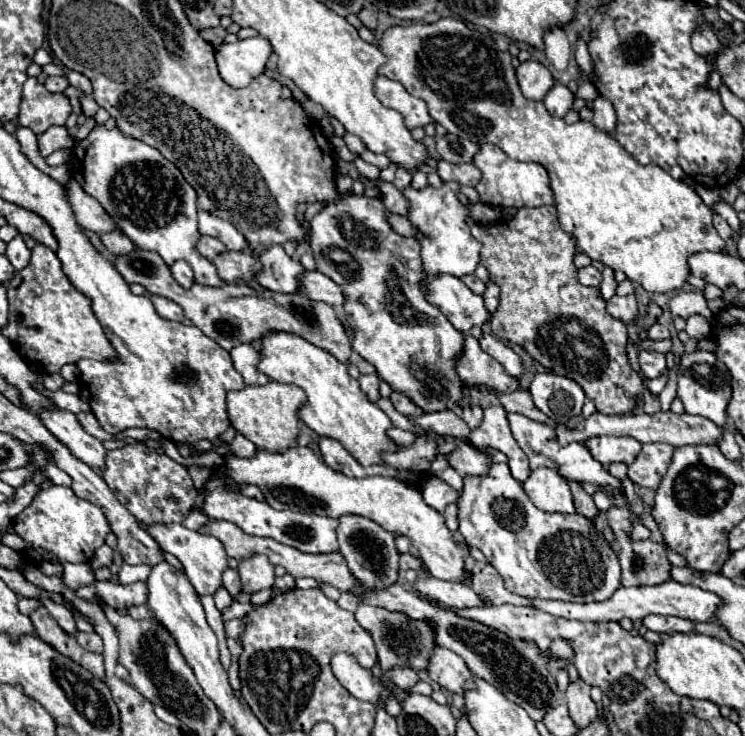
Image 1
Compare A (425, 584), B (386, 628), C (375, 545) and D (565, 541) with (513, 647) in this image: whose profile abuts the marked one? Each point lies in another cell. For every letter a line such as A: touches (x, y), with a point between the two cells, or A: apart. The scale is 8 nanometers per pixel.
A: touches (430, 600)
B: touches (407, 617)
C: touches (381, 588)
D: apart

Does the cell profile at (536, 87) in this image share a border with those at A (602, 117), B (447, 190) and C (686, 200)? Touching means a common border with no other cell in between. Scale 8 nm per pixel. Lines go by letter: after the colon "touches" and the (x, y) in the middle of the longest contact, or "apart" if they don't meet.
A: apart
B: apart
C: touches (521, 90)

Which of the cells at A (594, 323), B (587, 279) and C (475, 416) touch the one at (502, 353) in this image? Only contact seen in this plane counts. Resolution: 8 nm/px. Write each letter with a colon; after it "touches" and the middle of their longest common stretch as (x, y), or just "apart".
A: touches (497, 336)
B: apart
C: apart

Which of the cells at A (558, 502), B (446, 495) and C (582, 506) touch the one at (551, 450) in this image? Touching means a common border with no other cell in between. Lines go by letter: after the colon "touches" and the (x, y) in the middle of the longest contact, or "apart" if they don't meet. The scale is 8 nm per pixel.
A: touches (554, 468)
B: apart
C: touches (576, 480)

